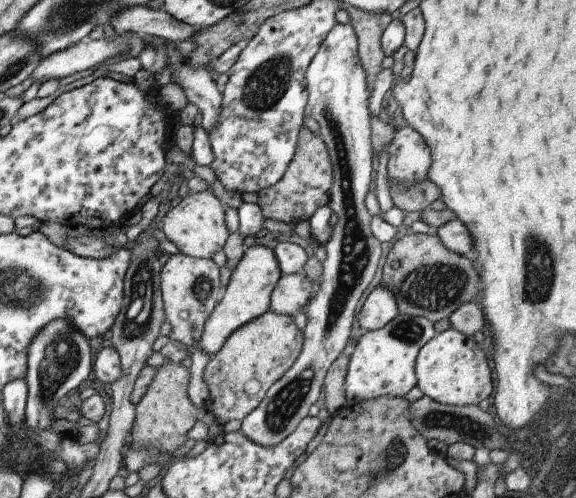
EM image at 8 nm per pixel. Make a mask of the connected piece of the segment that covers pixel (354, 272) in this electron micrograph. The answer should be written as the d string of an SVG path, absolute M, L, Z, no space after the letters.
M337 22L327 32L308 63L304 82L307 101L303 116L310 116L318 124L319 137L331 162L332 180L326 205L336 214L336 221L330 238L323 245L326 258L320 264L320 278L314 287L314 294L304 306L307 321L302 332L300 354L292 366L270 385L260 404L241 420L241 433L261 447L280 444L307 416L308 408L321 402L323 378L348 342L358 298L374 278L382 254L380 243L370 233L368 224L371 216L364 205L364 196L370 190L368 184L374 154L368 113L370 91L357 51L357 38L350 23L341 25Z

